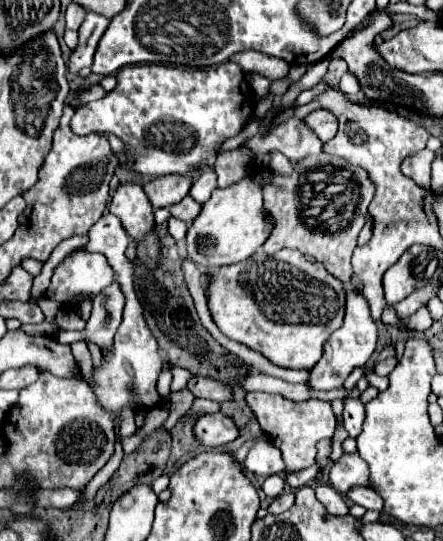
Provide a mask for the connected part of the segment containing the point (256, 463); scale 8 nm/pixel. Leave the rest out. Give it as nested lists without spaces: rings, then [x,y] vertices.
[[[259,439],[249,449],[243,465],[257,477],[269,477],[269,475],[285,473],[285,461],[281,457],[281,451],[269,439]]]

